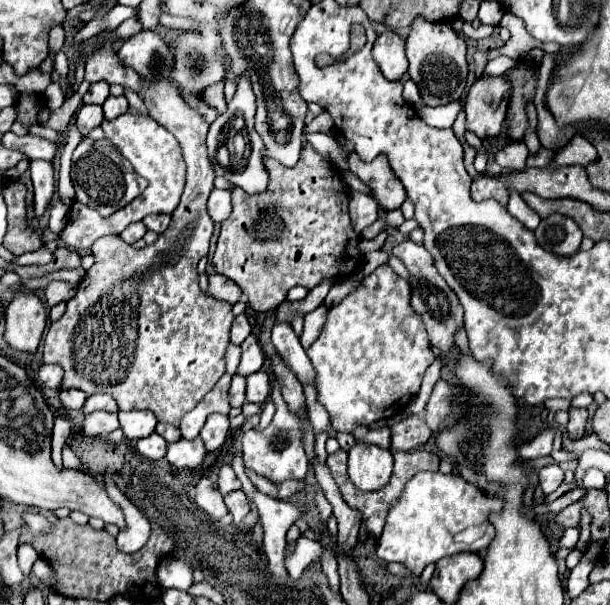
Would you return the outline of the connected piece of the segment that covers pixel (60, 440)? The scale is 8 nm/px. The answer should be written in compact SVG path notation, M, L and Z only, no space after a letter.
M57 417L54 421L51 437L51 458L57 469L63 469L61 465L61 449L71 433L71 421L65 417Z

